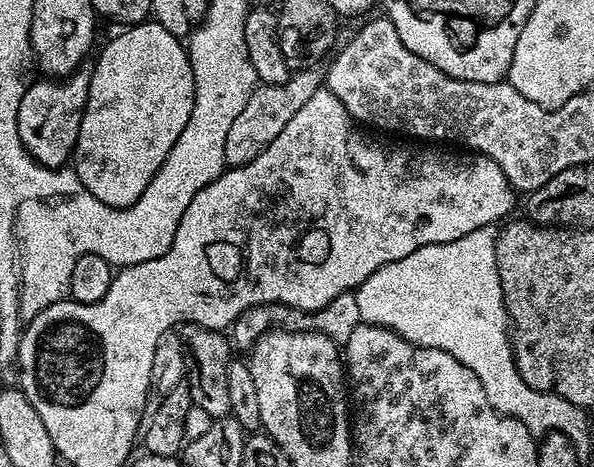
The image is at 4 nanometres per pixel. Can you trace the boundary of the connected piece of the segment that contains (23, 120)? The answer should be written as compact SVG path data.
M79 70L65 78L35 79L20 98L20 110L16 122L20 130L20 142L36 162L59 169L73 157L78 144L82 111L88 102L90 72Z

